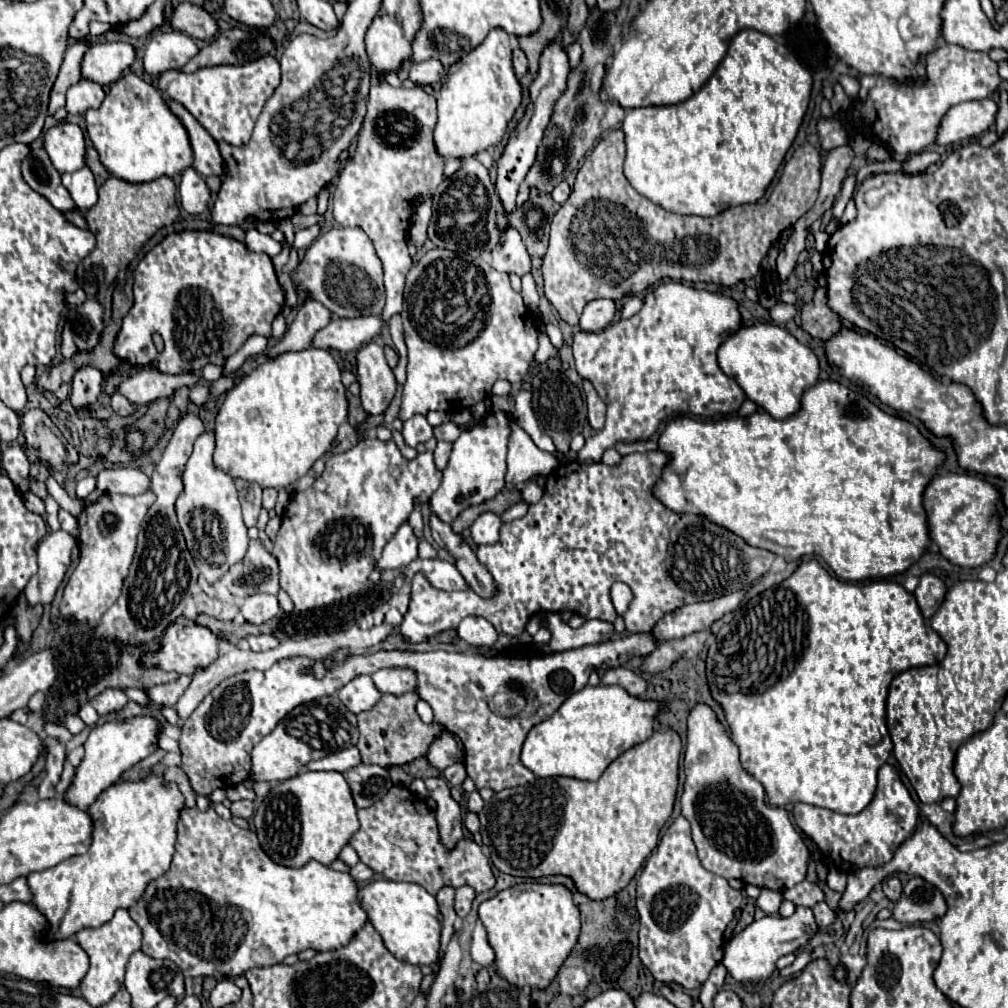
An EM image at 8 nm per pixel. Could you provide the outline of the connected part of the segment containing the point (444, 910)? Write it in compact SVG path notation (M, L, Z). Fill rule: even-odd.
M444 887L442 891L438 891L436 895L438 899L438 907L440 907L440 913L442 913L442 939L440 939L440 951L438 951L438 961L442 961L444 957L444 951L454 935L454 919L456 919L456 913L454 913L454 889L452 887Z

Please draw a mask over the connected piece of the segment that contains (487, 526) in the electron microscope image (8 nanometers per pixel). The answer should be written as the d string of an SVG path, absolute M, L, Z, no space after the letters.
M482 513L474 523L472 523L472 539L478 545L494 545L498 543L500 537L500 527L502 527L502 519L496 513Z

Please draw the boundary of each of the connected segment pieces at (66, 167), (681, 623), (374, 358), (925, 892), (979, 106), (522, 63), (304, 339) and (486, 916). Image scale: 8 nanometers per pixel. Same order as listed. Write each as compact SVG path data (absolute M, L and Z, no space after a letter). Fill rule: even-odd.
M58 123L44 137L46 153L60 173L72 173L86 165L86 139L76 123Z
M736 591L730 595L724 595L722 599L714 599L708 603L692 603L682 605L670 613L666 613L650 631L648 635L656 639L658 643L664 643L668 639L682 639L696 631L710 629L714 621L718 621L722 615L734 611L742 599L744 591Z
M370 341L360 347L356 353L356 369L360 383L360 399L366 413L378 415L386 411L396 393L396 379L386 363L384 347L376 341Z
M912 877L902 889L902 897L892 905L894 919L900 923L926 923L944 917L948 911L942 891L922 877Z
M994 99L960 103L946 113L946 123L942 123L942 131L938 131L936 143L948 145L960 139L980 137L994 125L996 115L998 107Z
M516 37L512 39L512 51L514 51L514 59L512 59L514 73L516 73L518 79L522 79L528 73L528 59L526 59L524 51L518 47L518 39Z
M306 299L298 309L296 319L292 321L284 339L270 349L270 355L280 355L286 351L302 351L310 347L310 339L318 329L322 329L332 319L332 313L318 301Z
M522 883L506 891L500 891L496 897L484 901L478 909L478 917L488 933L488 943L496 953L496 971L514 987L536 987L544 991L556 977L560 965L570 955L580 933L580 915L578 907L572 903L572 893L562 885L540 885L540 883Z

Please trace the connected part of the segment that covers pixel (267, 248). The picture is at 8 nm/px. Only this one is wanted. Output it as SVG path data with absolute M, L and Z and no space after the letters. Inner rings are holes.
M248 229L244 237L244 245L256 253L266 253L268 257L274 257L280 253L280 243L274 241L270 235L262 235L256 229Z

